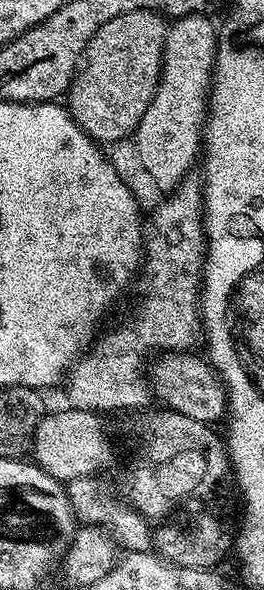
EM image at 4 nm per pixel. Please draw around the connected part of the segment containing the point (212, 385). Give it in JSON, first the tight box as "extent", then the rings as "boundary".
{"extent":[150,351,228,425],"boundary":[[[170,351],[159,356],[156,364],[153,362],[150,367],[150,386],[157,400],[161,399],[163,406],[169,411],[177,411],[186,417],[194,417],[194,421],[202,421],[209,425],[216,425],[216,422],[225,418],[228,410],[228,393],[219,371],[208,362],[207,358],[196,356],[196,353],[185,351]]]}

